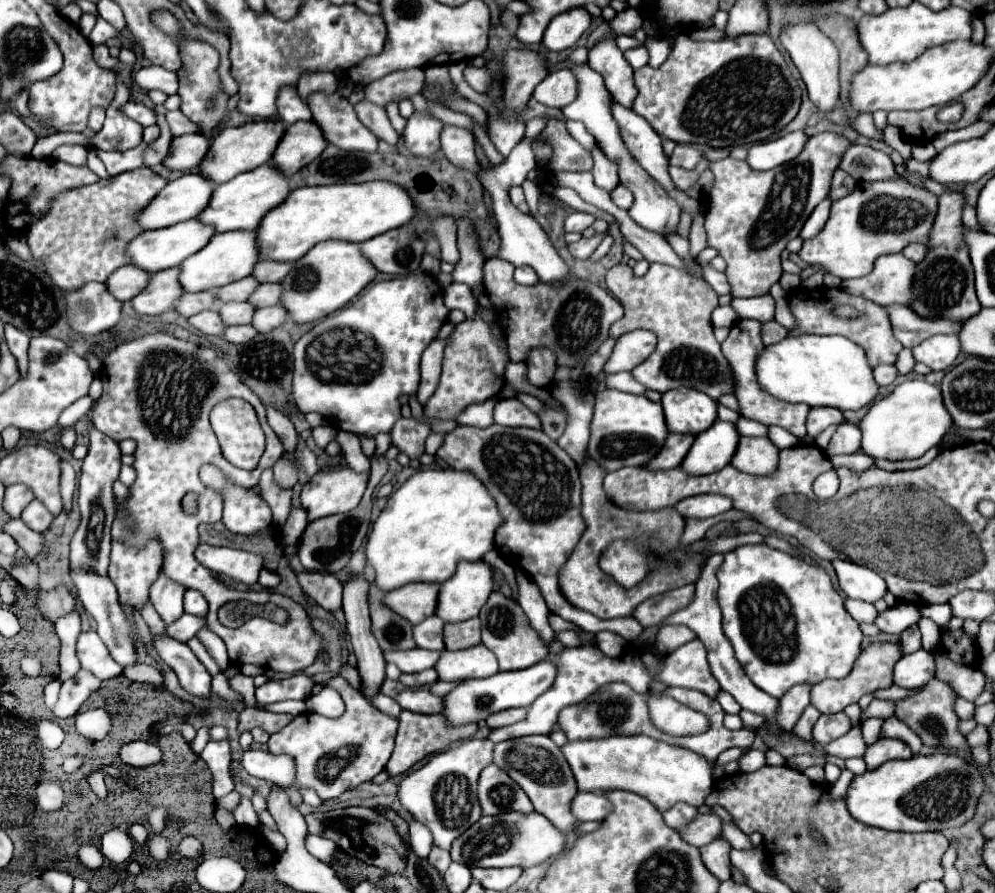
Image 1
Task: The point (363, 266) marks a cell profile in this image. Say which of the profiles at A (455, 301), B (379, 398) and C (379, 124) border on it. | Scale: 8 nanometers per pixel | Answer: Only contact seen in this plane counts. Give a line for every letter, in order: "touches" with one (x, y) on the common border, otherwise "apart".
A: apart
B: touches (348, 302)
C: apart

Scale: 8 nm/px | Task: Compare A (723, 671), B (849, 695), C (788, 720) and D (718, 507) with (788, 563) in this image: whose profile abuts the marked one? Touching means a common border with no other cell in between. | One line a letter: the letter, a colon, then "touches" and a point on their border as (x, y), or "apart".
A: touches (731, 641)
B: touches (845, 675)
C: touches (794, 686)
D: apart

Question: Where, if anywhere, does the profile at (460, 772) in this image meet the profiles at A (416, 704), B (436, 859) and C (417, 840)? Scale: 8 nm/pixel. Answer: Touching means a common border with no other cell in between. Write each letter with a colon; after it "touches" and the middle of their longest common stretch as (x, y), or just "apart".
A: apart
B: touches (440, 846)
C: touches (426, 827)

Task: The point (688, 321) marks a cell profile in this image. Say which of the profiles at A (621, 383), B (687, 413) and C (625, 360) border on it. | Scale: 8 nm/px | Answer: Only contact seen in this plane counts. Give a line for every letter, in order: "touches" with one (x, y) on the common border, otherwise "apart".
A: touches (638, 381)
B: touches (692, 389)
C: touches (647, 330)

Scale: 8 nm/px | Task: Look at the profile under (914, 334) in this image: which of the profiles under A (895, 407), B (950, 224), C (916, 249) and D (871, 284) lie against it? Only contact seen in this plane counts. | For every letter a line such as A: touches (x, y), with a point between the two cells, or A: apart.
A: apart
B: touches (932, 318)
C: apart
D: touches (897, 303)

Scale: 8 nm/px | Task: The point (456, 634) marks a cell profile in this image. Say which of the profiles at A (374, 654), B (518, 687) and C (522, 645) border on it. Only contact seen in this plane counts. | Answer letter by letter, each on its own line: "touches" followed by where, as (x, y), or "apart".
A: apart
B: apart
C: touches (480, 628)

